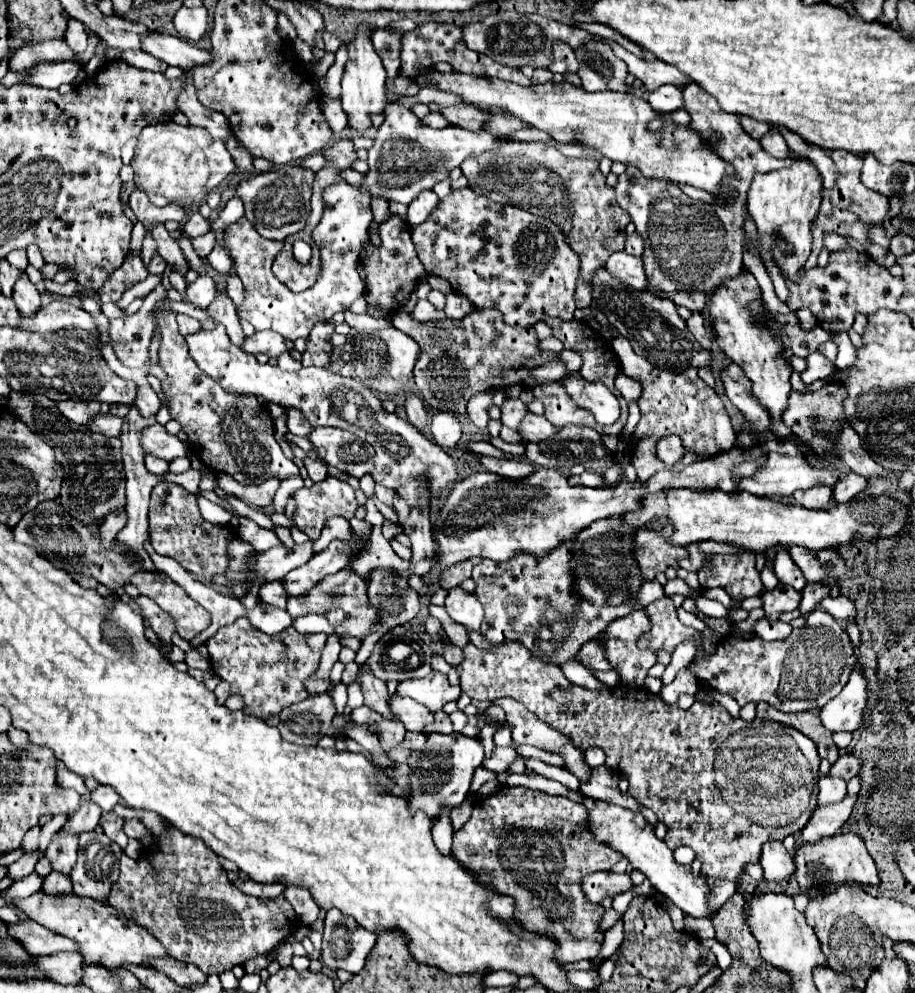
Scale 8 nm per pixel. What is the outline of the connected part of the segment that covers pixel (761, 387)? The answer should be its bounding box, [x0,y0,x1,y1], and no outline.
[708,272,792,438]

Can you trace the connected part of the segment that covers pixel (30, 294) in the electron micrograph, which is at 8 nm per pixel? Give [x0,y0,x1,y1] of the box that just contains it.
[12,274,40,316]

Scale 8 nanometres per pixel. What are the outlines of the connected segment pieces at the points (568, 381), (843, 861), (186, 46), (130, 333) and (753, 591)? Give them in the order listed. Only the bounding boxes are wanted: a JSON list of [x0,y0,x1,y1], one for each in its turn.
[[558,370,620,426],[794,832,880,888],[142,32,212,72],[110,284,168,380],[698,552,762,600]]

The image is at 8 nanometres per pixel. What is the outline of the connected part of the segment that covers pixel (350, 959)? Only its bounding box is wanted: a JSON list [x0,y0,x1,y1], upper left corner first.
[322,910,376,972]

